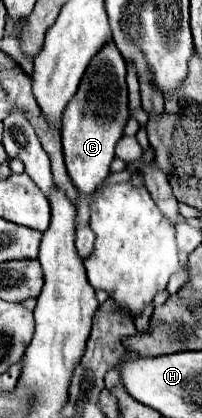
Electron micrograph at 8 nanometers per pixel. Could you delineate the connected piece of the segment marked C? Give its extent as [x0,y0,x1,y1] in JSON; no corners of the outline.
[61,40,129,194]

